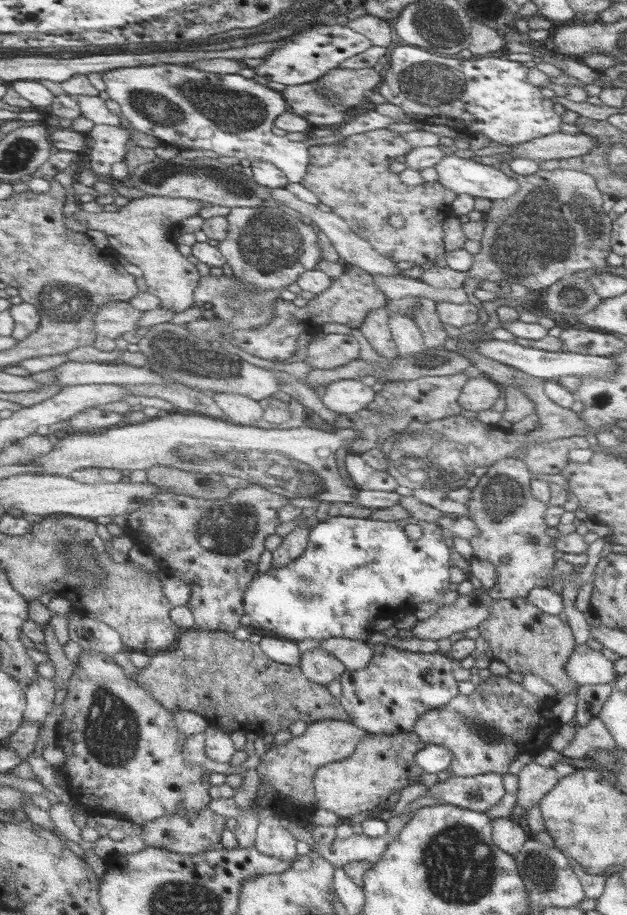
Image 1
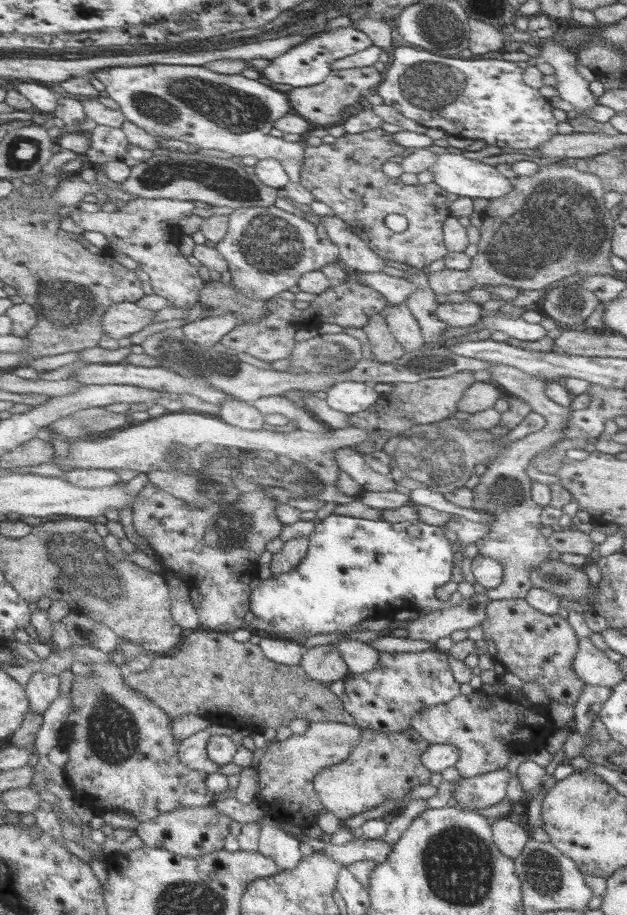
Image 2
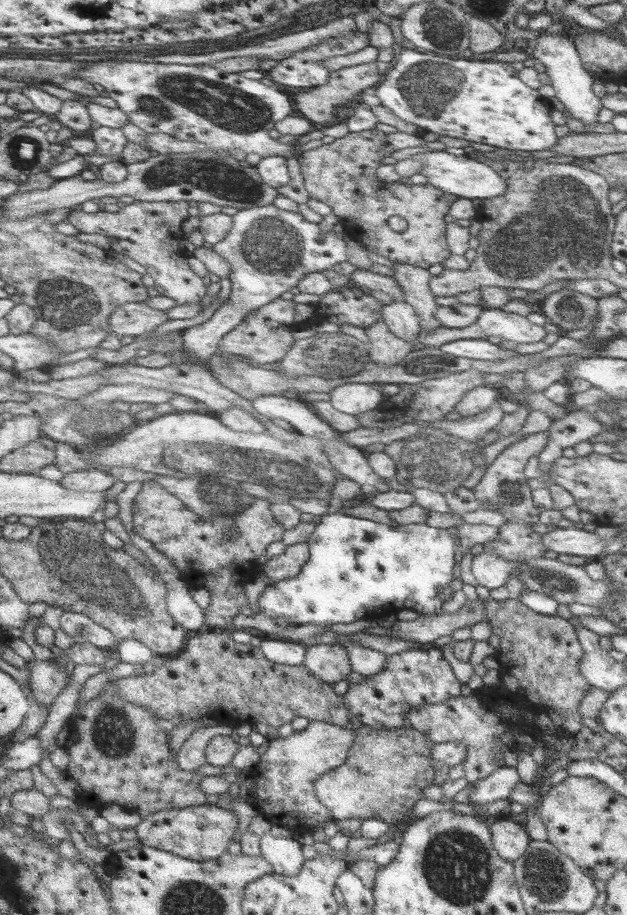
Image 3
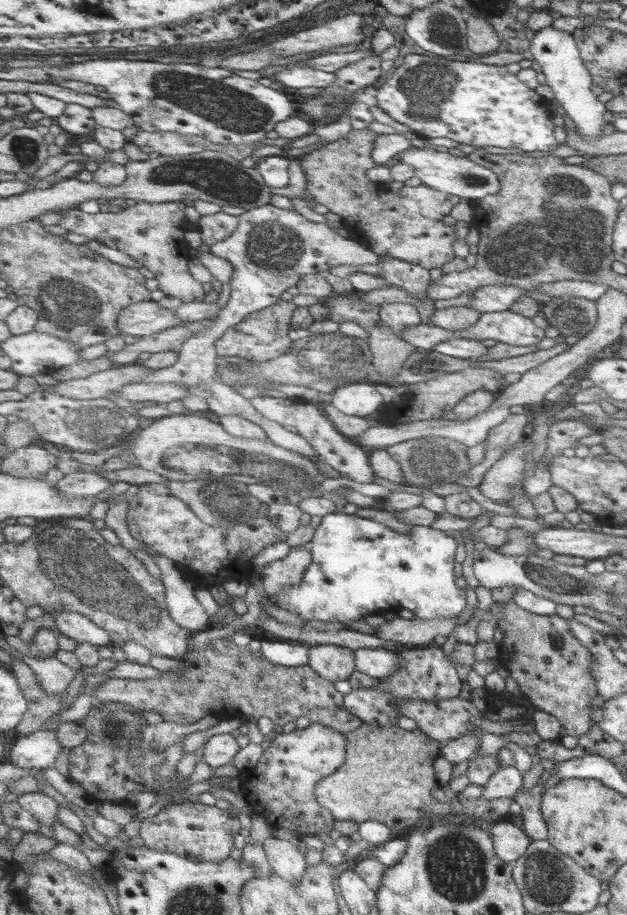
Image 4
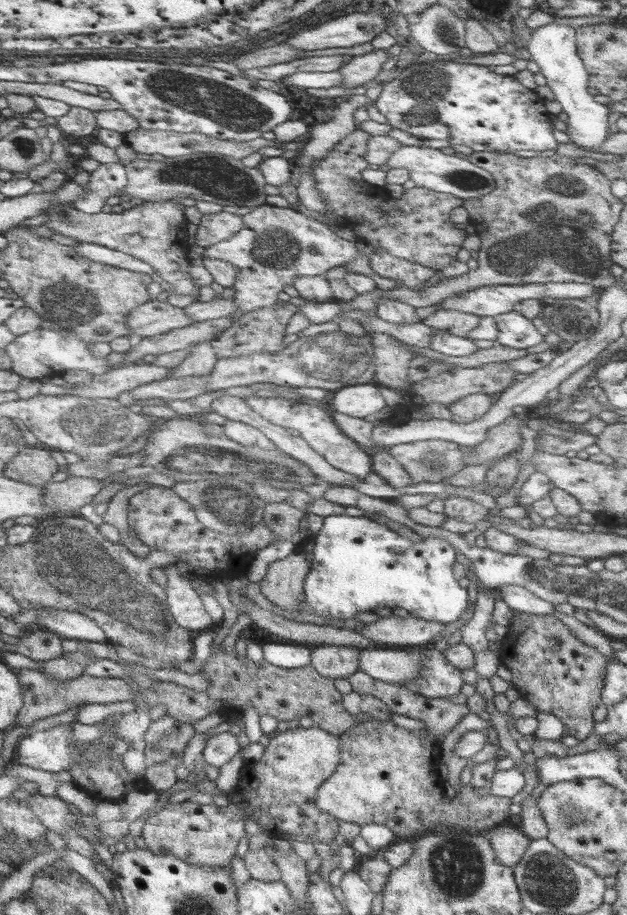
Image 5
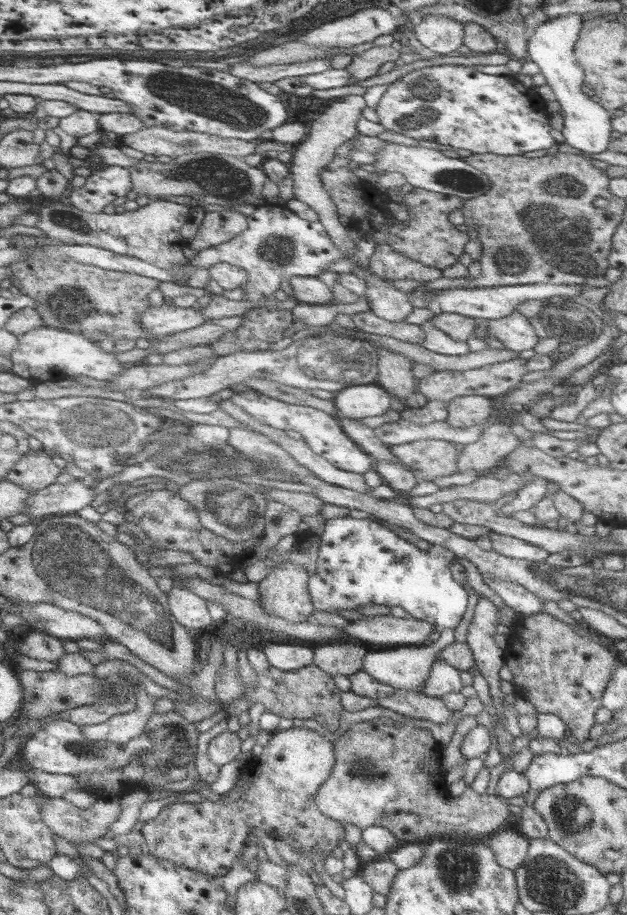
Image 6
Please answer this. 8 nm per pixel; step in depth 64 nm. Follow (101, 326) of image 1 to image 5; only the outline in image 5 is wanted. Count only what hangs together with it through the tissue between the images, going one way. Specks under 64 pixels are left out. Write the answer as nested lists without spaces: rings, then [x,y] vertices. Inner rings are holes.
[[[150,300],[131,311],[129,319],[131,334],[143,338],[170,333],[192,324],[195,321],[190,316],[185,316],[184,310],[158,300]]]

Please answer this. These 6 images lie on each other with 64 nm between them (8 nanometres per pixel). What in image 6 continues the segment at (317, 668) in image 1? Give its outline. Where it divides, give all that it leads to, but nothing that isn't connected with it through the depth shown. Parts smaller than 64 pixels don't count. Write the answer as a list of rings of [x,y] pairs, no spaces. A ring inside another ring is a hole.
[[[358,641],[343,644],[330,643],[313,650],[313,664],[332,676],[341,674],[349,677],[363,670],[367,651],[367,646]]]

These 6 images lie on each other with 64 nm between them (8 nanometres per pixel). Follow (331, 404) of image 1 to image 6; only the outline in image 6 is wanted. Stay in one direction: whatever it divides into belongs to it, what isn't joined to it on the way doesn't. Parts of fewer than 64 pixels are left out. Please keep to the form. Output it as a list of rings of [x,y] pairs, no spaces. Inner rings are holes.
[[[374,383],[355,385],[339,391],[332,401],[340,414],[354,420],[380,416],[392,406],[391,396]]]

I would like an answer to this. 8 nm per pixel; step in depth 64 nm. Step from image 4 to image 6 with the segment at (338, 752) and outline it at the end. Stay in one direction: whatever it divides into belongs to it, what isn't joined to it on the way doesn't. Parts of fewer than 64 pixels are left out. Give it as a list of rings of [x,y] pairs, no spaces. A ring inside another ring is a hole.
[[[305,727],[273,732],[270,741],[263,748],[262,755],[251,758],[240,766],[240,777],[236,786],[226,795],[222,795],[218,802],[204,800],[200,804],[170,804],[162,808],[156,818],[146,822],[141,832],[146,839],[150,855],[208,876],[221,877],[238,862],[237,857],[244,848],[244,842],[249,842],[252,828],[258,828],[266,832],[272,840],[286,842],[298,854],[302,854],[302,848],[310,850],[316,847],[314,854],[318,854],[323,860],[333,856],[332,850],[344,839],[344,824],[326,816],[316,804],[318,792],[336,765],[336,750],[333,744],[314,730]]]

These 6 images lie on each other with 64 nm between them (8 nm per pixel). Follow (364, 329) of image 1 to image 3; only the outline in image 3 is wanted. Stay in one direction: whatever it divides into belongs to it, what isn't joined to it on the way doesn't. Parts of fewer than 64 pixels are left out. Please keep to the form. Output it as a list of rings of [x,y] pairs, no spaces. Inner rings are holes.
[[[380,318],[373,326],[365,330],[368,335],[368,351],[372,362],[378,366],[396,366],[416,348],[405,340],[396,337]]]

